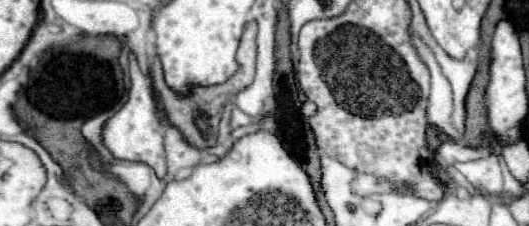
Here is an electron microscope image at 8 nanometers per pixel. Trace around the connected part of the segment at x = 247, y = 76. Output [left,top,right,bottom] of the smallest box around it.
[152,23,256,149]

